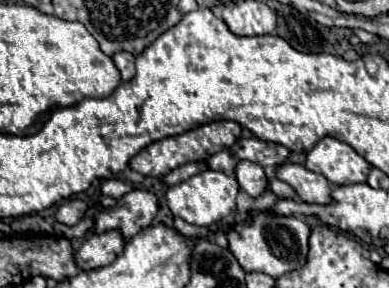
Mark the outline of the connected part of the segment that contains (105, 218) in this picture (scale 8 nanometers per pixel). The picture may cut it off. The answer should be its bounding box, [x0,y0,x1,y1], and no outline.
[95,189,159,239]

